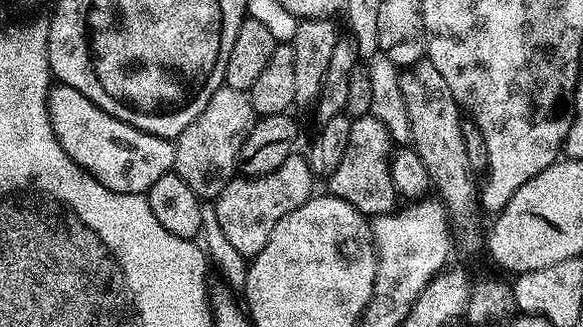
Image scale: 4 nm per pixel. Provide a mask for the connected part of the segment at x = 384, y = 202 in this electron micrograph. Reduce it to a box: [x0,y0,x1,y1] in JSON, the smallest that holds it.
[327,114,399,218]

